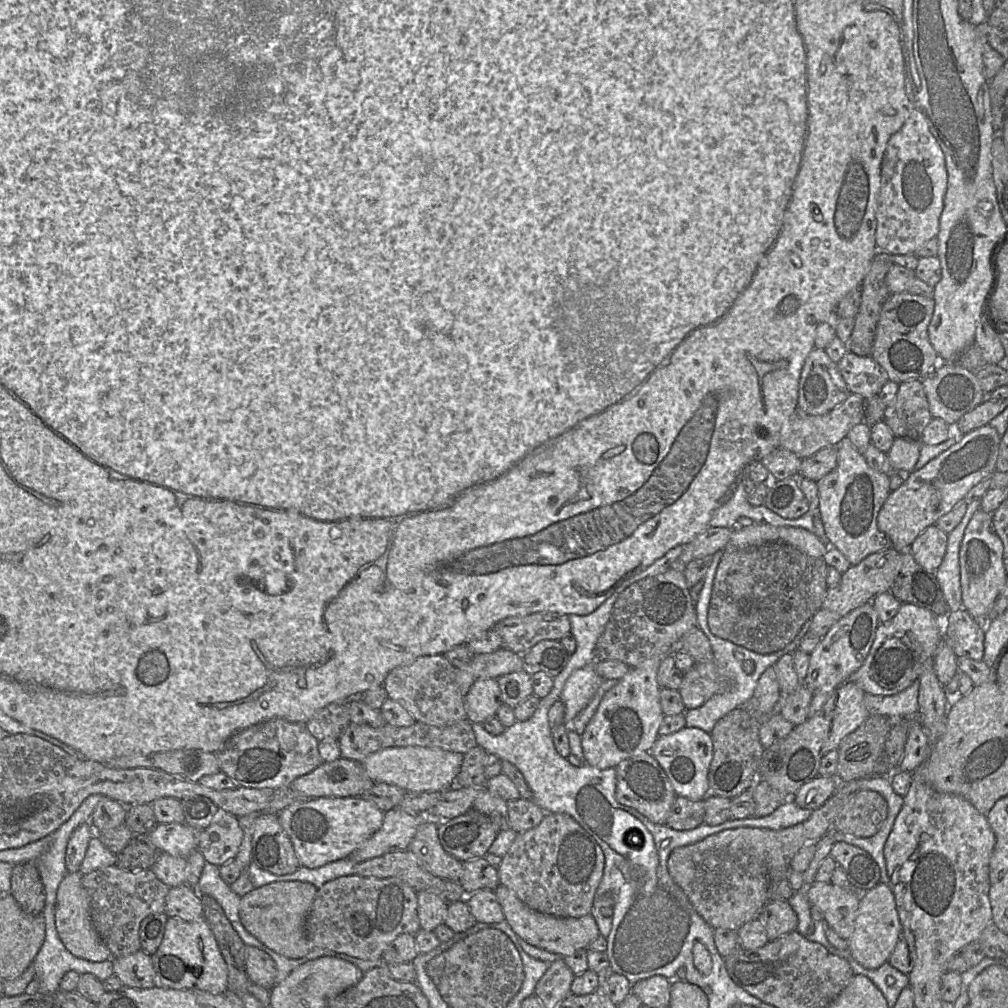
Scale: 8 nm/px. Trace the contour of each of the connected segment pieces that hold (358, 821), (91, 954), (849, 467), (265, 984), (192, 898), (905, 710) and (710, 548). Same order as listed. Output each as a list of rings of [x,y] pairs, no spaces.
[[[320,797],[296,802],[278,815],[302,866],[310,869],[348,858],[383,824],[384,812],[362,797]]]
[[[79,871],[68,873],[57,889],[55,926],[58,936],[66,949],[78,958],[93,962],[112,959],[111,951],[92,925],[90,897],[82,885],[82,877],[83,875]]]
[[[847,437],[840,442],[837,450],[836,468],[817,482],[820,517],[830,543],[855,566],[868,555],[892,547],[889,537],[878,528],[878,514],[891,493],[890,476],[872,469]]]
[[[246,945],[246,973],[251,982],[268,990],[277,984],[275,961],[257,947]]]
[[[187,883],[170,887],[166,896],[165,913],[169,917],[179,917],[193,921],[203,917],[202,897]]]
[[[917,679],[908,688],[901,692],[884,696],[876,714],[888,717],[892,720],[915,719],[918,717],[918,694],[920,681]]]
[[[710,527],[698,535],[690,543],[684,545],[683,553],[679,556],[683,563],[688,564],[694,559],[713,556],[724,550],[733,533],[733,528]]]

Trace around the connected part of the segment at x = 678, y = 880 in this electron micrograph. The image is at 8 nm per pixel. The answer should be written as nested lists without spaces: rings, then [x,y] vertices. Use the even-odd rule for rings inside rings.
[[[855,783],[841,785],[821,807],[812,811],[807,820],[788,828],[727,829],[694,844],[677,847],[668,858],[669,874],[708,925],[713,929],[737,931],[747,922],[760,918],[769,901],[770,883],[788,877],[793,856],[804,845],[826,835],[844,803],[859,790]]]

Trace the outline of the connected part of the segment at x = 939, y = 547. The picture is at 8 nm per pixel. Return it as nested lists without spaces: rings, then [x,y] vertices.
[[[934,524],[917,536],[909,551],[922,567],[936,571],[944,559],[947,545],[948,534]]]

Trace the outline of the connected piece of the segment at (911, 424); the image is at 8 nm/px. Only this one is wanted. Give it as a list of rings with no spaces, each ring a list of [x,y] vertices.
[[[908,380],[899,384],[894,401],[885,409],[883,421],[895,437],[921,441],[932,418],[922,380]]]

